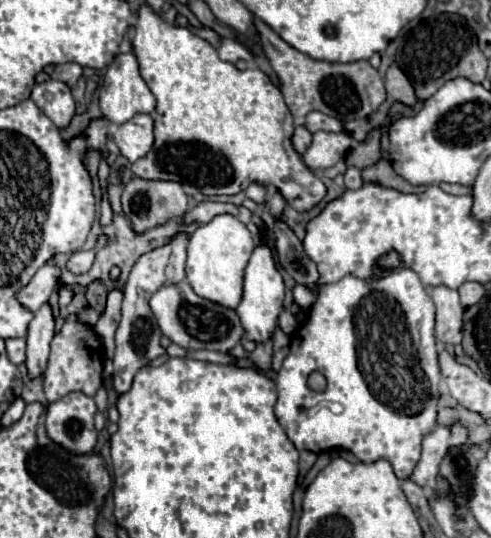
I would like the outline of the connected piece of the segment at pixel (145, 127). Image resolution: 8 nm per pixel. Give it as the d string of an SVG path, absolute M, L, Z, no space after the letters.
M135 115L127 123L119 125L111 137L119 153L133 163L153 147L153 117Z

